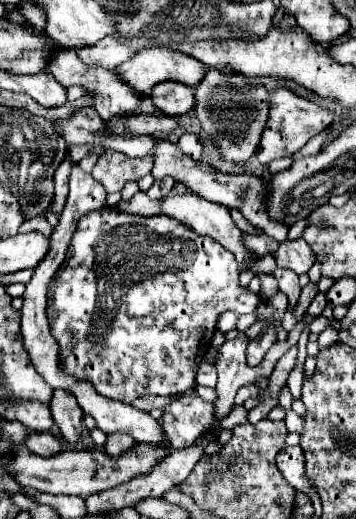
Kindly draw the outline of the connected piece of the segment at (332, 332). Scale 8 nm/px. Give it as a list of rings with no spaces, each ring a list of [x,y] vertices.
[[[327,327],[321,335],[319,335],[319,349],[327,349],[329,345],[333,345],[337,341],[337,329]]]

